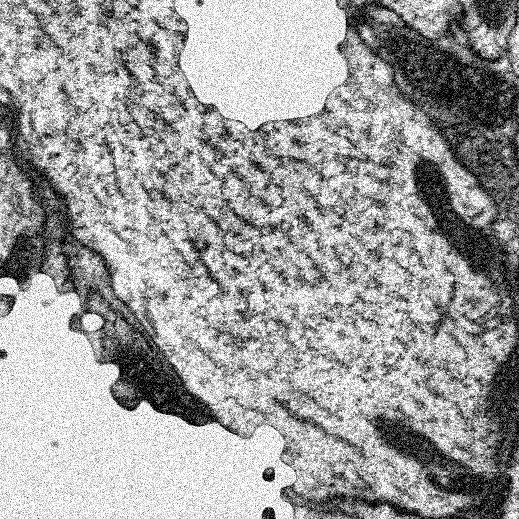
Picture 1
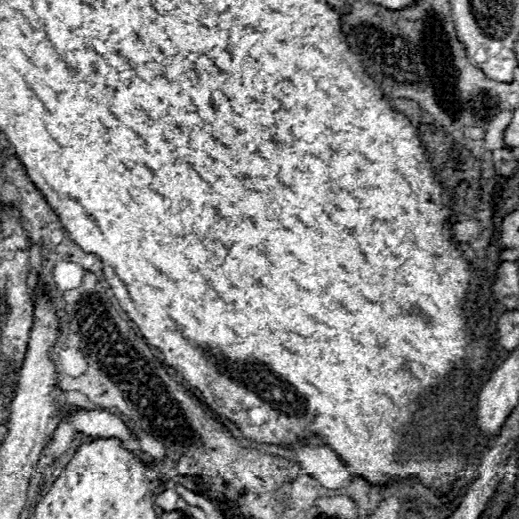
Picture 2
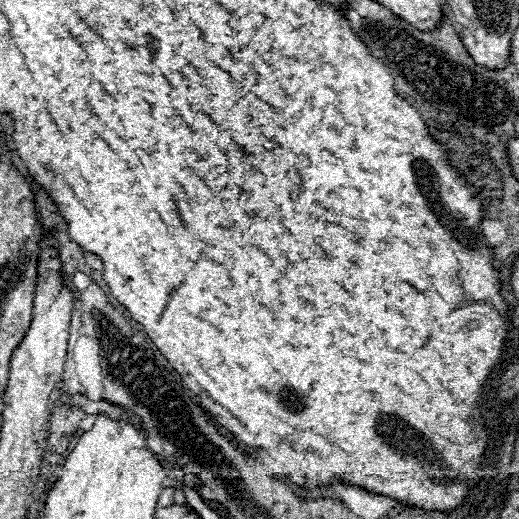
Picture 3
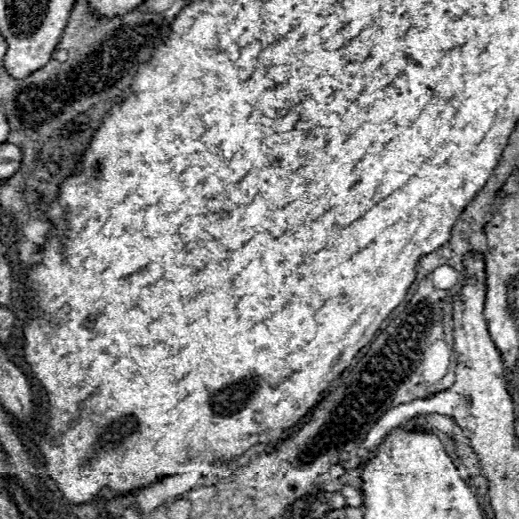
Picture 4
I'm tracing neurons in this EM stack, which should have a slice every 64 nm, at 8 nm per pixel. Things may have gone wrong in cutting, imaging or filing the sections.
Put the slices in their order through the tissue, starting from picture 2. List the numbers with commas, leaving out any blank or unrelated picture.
2, 4, 3, 1

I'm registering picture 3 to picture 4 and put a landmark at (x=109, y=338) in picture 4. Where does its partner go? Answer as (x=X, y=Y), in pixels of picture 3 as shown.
(x=409, y=338)

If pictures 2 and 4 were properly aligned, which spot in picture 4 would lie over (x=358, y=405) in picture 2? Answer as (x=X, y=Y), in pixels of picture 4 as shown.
(x=160, y=405)

